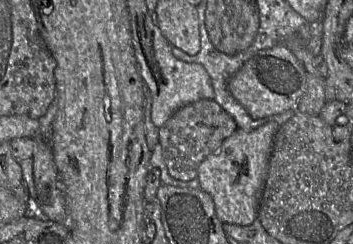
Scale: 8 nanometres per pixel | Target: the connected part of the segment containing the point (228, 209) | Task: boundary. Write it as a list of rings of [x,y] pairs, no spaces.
[[[269,121],[252,131],[238,128],[225,139],[218,151],[209,155],[198,167],[200,189],[212,197],[216,216],[222,223],[248,226],[258,217],[274,136],[279,128],[275,121]]]

